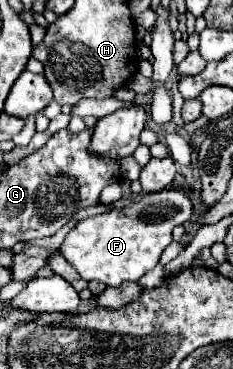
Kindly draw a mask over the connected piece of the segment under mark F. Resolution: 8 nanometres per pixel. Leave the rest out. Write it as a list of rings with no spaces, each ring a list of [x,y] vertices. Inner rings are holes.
[[[163,189],[139,199],[133,207],[113,209],[103,215],[95,215],[77,223],[77,227],[65,237],[59,251],[65,261],[85,279],[101,281],[105,285],[121,285],[125,281],[137,281],[159,261],[163,249],[171,243],[171,231],[175,225],[183,225],[193,213],[193,201],[179,189]]]

